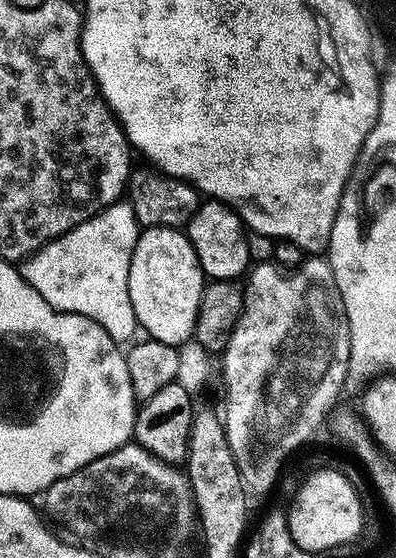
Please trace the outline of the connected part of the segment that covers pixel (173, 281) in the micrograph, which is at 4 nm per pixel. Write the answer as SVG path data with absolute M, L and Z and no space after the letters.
M146 227L141 230L138 241L134 245L134 253L130 257L130 273L128 274L128 292L130 305L134 305L136 321L141 332L149 339L156 339L168 346L179 348L180 343L193 338L198 317L198 305L206 286L206 276L200 267L198 253L194 253L194 245L190 245L187 234L174 227Z

